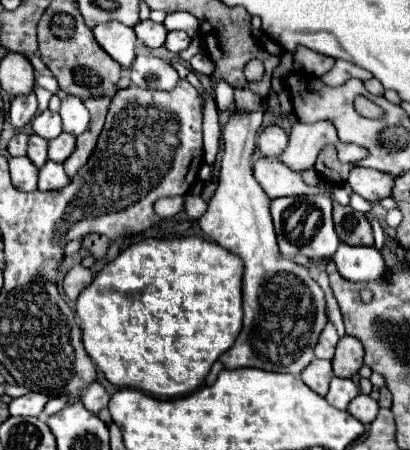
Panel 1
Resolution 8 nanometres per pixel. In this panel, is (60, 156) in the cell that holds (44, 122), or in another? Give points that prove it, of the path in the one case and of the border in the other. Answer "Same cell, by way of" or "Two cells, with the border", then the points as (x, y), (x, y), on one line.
Two cells, with the border (48, 142), (51, 139), (55, 139), (55, 137), (59, 137), (59, 135), (61, 135), (61, 133), (64, 132)

